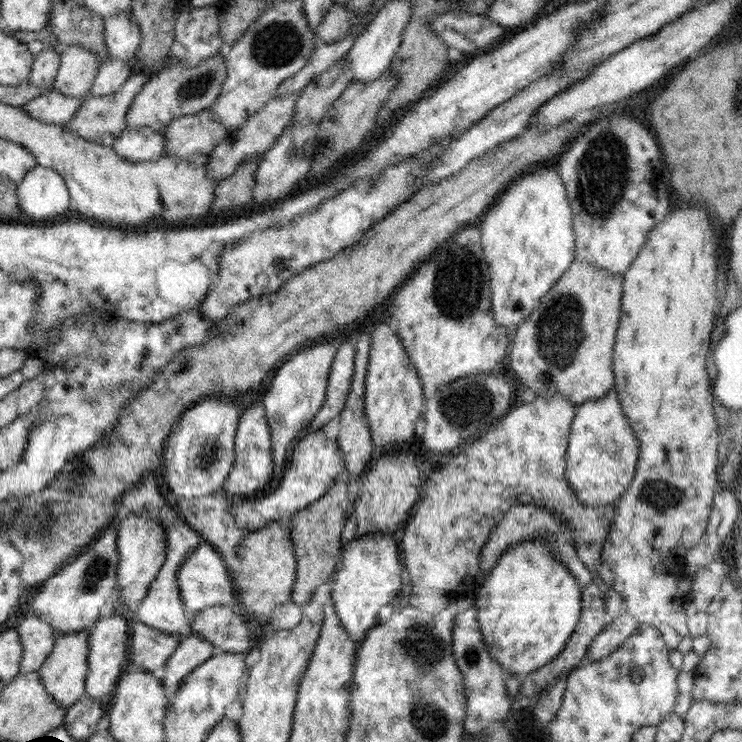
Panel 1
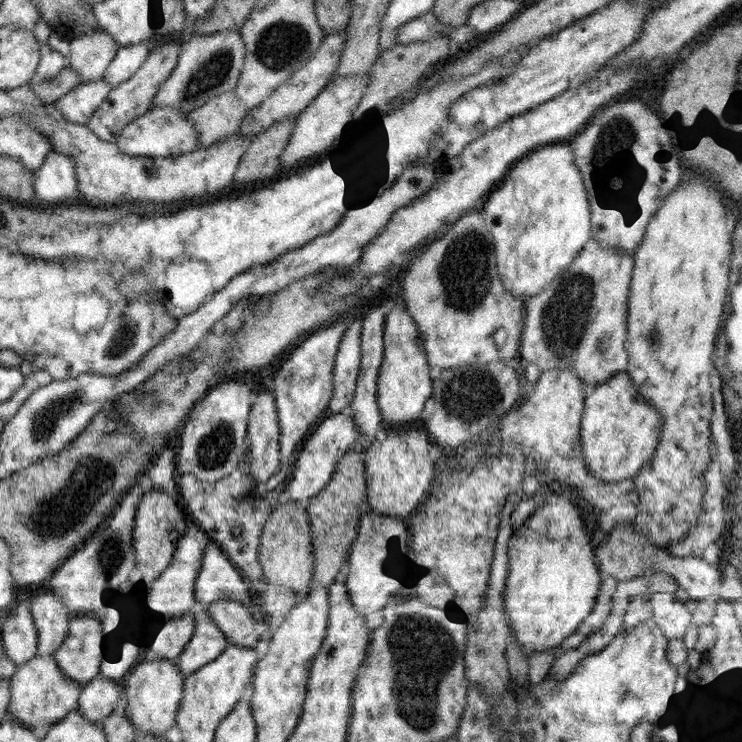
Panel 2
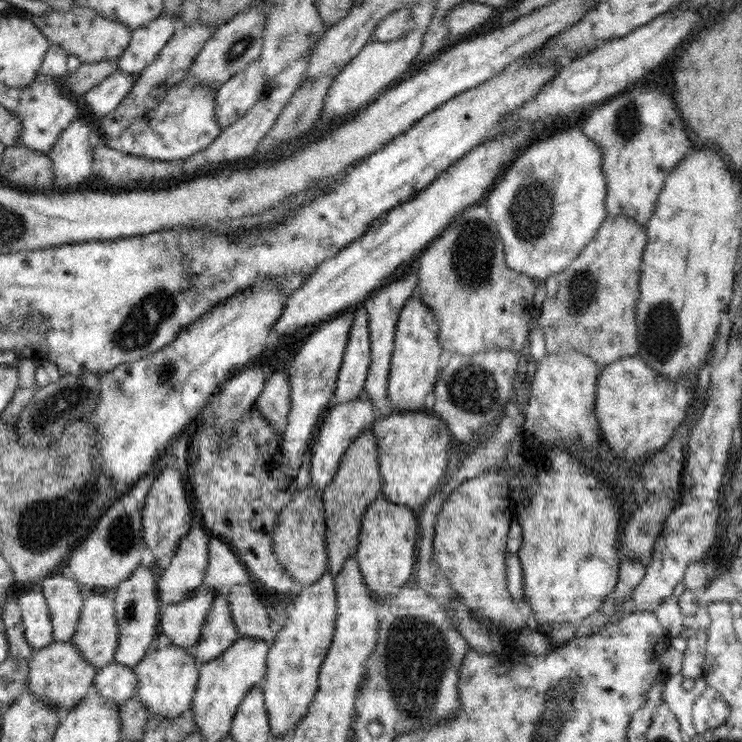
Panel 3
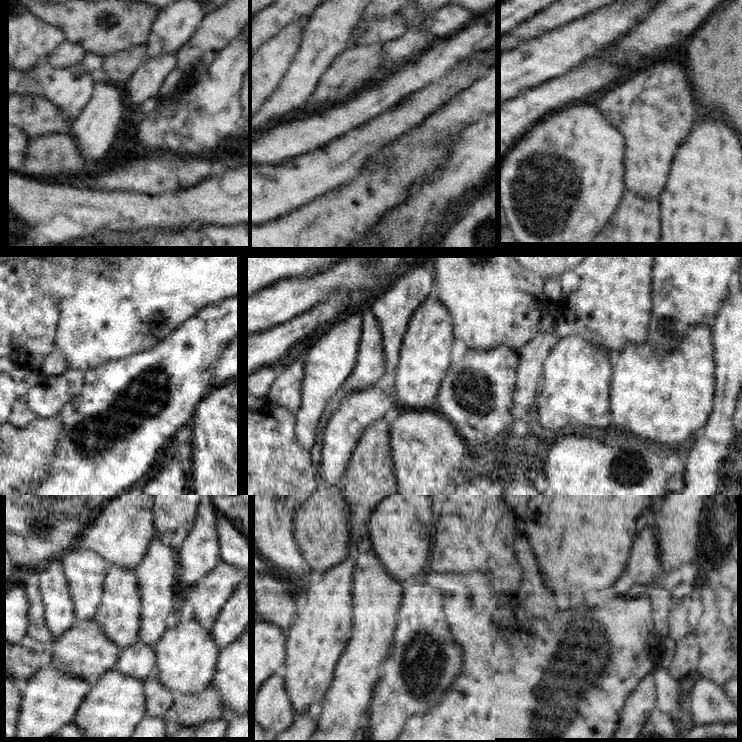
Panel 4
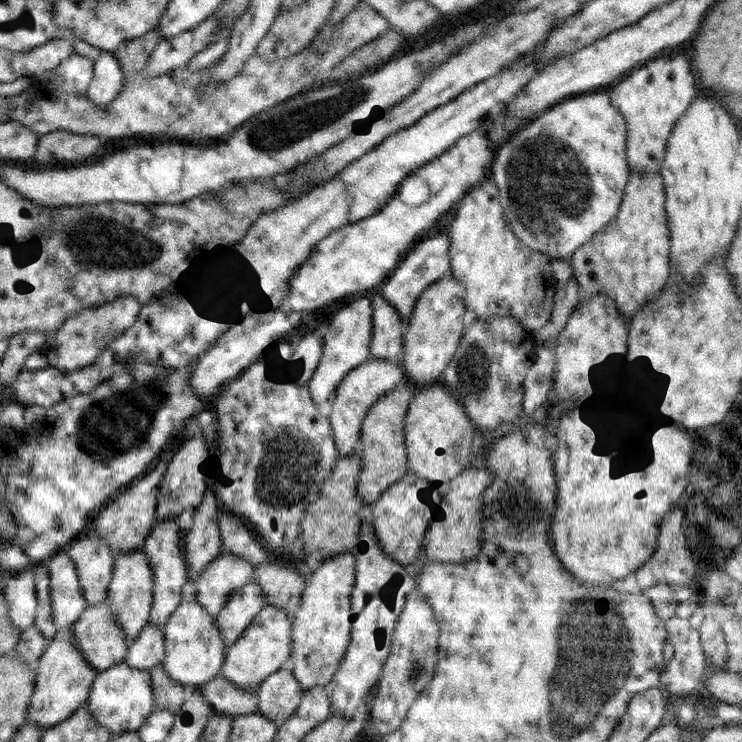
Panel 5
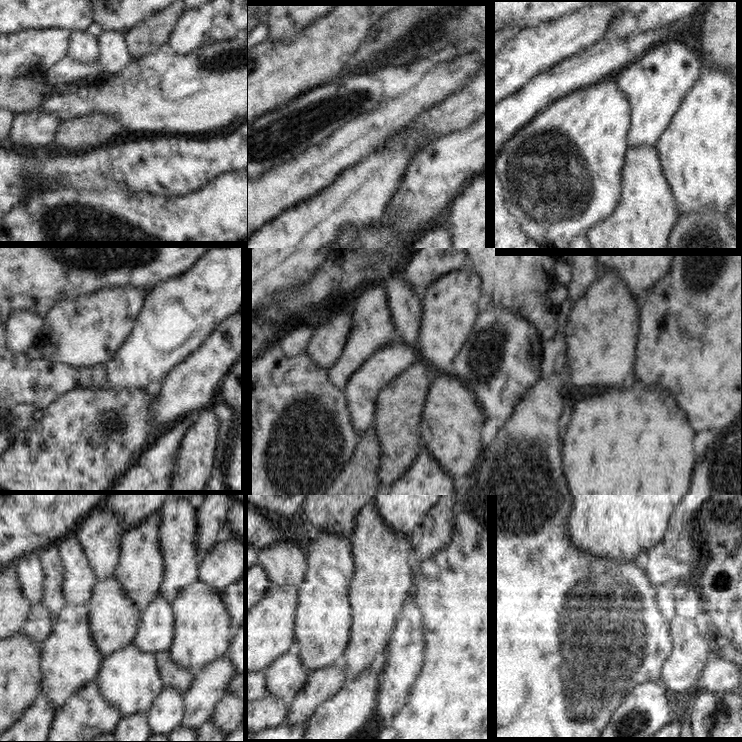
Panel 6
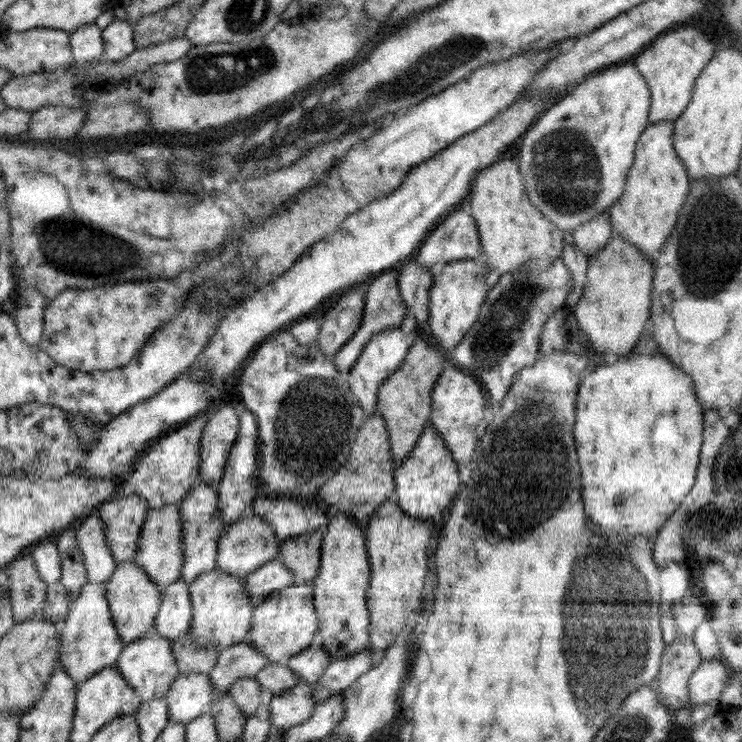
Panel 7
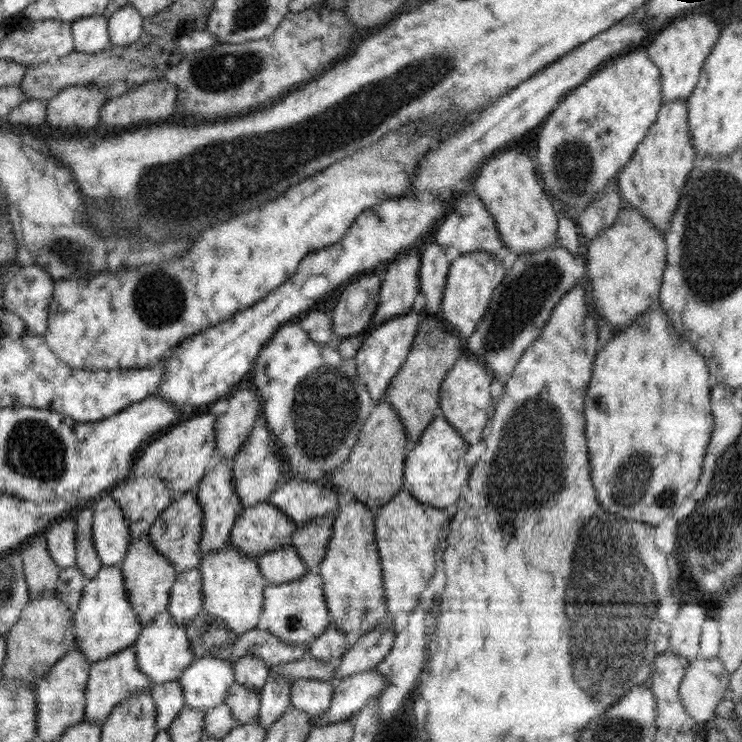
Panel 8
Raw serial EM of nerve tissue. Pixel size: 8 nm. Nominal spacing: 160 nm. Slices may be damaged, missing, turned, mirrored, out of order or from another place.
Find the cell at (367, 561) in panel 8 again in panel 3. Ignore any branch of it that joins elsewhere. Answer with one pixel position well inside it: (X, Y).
(294, 660)

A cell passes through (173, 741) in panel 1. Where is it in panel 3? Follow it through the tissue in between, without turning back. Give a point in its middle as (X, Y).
(222, 684)

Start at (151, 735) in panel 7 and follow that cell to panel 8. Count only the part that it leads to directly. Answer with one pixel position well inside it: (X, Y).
(168, 696)

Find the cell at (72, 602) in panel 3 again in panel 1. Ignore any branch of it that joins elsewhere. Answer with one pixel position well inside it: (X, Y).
(38, 639)

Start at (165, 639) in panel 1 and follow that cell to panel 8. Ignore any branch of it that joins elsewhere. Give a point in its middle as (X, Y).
(262, 528)

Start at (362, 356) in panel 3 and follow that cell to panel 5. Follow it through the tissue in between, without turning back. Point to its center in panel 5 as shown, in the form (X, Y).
(386, 344)

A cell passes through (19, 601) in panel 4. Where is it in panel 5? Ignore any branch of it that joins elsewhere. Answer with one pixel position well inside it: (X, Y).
(21, 592)

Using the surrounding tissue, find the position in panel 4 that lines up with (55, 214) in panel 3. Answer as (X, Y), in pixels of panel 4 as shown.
(63, 212)

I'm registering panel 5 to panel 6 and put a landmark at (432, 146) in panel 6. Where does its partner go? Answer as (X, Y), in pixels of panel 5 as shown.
(442, 140)

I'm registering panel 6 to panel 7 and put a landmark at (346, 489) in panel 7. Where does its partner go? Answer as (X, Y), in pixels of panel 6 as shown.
(350, 489)

